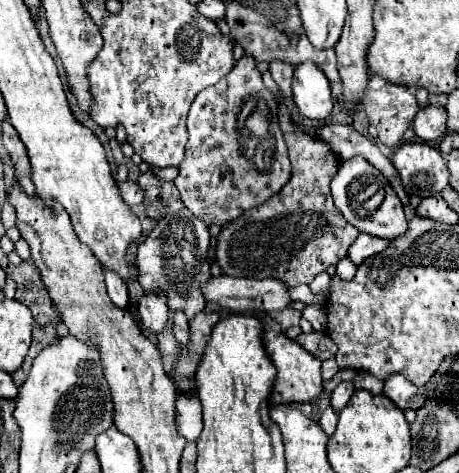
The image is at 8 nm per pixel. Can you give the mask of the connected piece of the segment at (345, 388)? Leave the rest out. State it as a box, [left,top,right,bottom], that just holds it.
[331,382,355,412]

